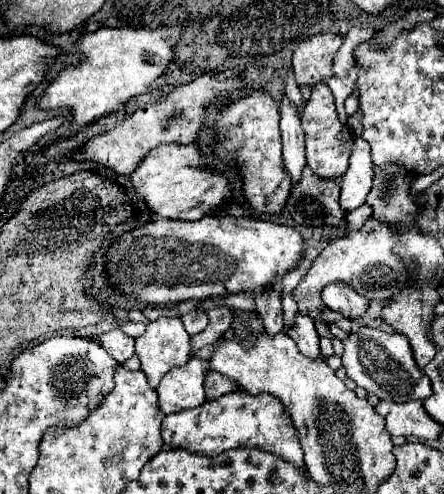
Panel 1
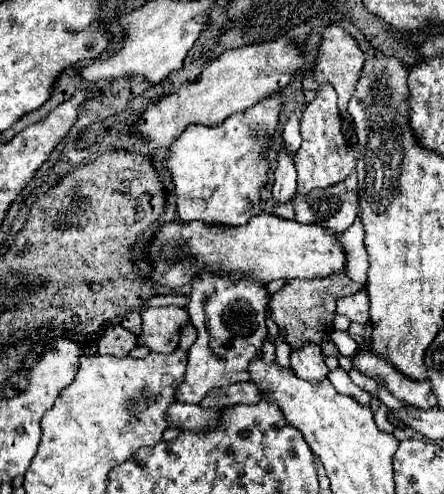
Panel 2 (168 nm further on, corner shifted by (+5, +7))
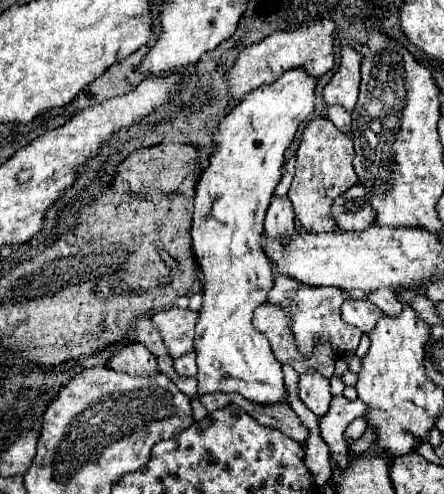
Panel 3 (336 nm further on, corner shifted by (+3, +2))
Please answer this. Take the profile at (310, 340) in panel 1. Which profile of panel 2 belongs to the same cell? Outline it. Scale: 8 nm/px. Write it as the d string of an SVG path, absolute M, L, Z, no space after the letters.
M304 345L300 353L292 353L290 367L296 377L312 383L320 383L328 375L328 367L322 359L322 351L318 345Z

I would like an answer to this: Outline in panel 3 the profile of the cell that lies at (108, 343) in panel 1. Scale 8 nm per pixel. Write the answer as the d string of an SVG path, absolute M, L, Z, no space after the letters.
M132 342L122 346L108 364L112 370L122 370L134 376L144 376L144 374L154 374L156 372L156 356L142 346L140 342Z

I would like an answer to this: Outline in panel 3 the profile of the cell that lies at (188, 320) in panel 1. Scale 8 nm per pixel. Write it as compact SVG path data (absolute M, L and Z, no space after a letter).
M190 352L190 354L184 354L182 358L174 360L174 368L180 376L196 376L198 368L196 368L196 354Z

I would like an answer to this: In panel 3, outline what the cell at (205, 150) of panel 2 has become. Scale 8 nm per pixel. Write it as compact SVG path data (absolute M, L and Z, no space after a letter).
M288 70L272 84L260 86L244 96L244 100L220 122L214 130L214 152L208 158L208 168L202 172L196 198L194 198L194 220L192 220L192 250L198 266L204 274L204 302L198 312L194 352L198 356L198 396L210 392L238 392L246 400L260 404L274 404L284 400L284 380L280 362L270 350L264 334L258 334L252 326L252 312L274 286L272 266L260 246L264 232L264 216L272 202L274 188L280 182L280 170L284 164L284 152L294 140L294 134L304 118L314 110L314 86L316 80L304 70Z

